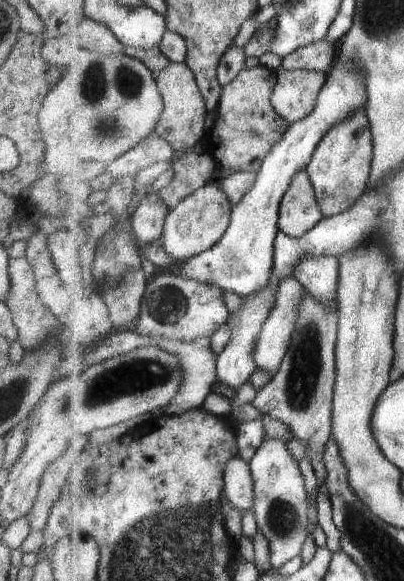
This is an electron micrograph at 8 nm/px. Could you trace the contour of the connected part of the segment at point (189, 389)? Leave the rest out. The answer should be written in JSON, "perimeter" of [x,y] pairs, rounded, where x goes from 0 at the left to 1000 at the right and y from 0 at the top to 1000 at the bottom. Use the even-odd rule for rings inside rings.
{"perimeter":[[[498,583],[498,587],[423,587],[413,585],[411,592],[399,592],[401,601],[433,609],[453,640],[453,659],[438,680],[423,687],[413,697],[411,711],[418,714],[446,714],[463,706],[488,702],[507,695],[507,690],[522,678],[525,668],[535,659],[535,618],[522,594],[525,583]]]}

